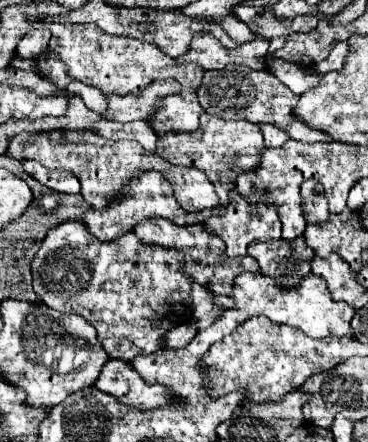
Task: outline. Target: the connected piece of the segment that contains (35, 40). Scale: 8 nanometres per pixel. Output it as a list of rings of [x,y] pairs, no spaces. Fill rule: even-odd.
[[[33,29],[19,41],[17,55],[21,59],[29,59],[29,57],[37,59],[49,47],[49,39],[51,39],[49,29]]]

